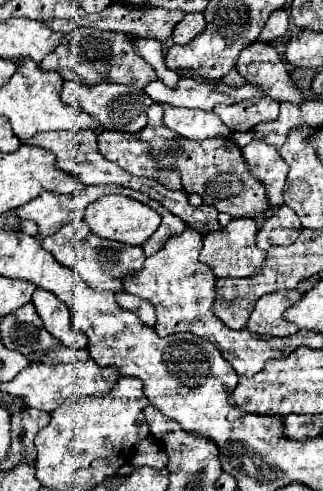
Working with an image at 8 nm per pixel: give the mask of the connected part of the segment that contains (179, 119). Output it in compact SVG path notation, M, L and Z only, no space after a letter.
M164 105L164 125L184 139L202 141L208 137L230 137L230 129L216 117L216 113L198 109L176 109Z

